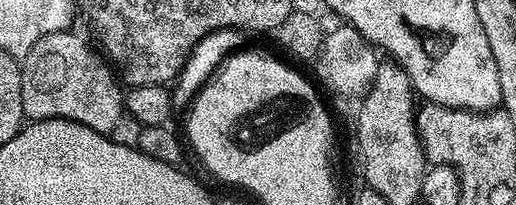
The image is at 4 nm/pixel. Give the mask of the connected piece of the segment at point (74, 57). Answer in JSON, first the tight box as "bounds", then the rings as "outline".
{"bounds":[18,30,125,134],"outline":[[[67,30],[38,39],[22,60],[22,74],[18,89],[21,113],[29,121],[42,118],[64,118],[93,128],[100,134],[110,133],[125,111],[125,95],[109,63],[80,36]]]}

